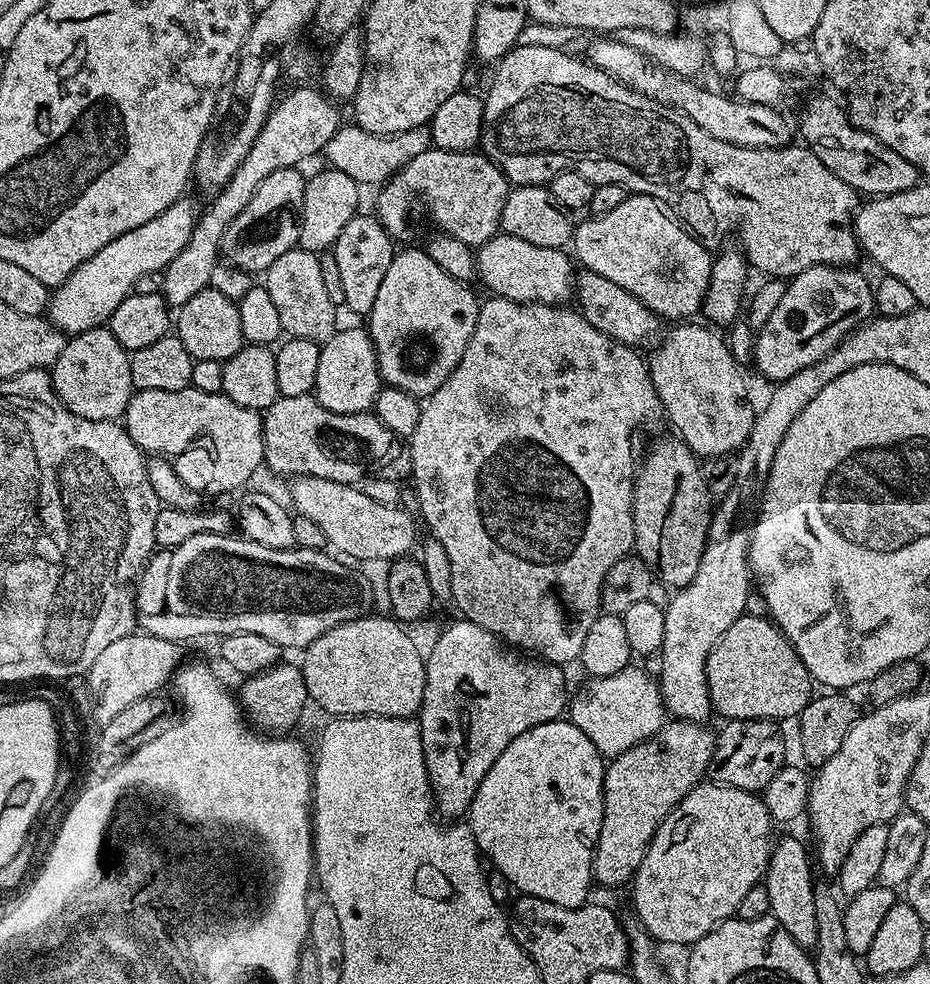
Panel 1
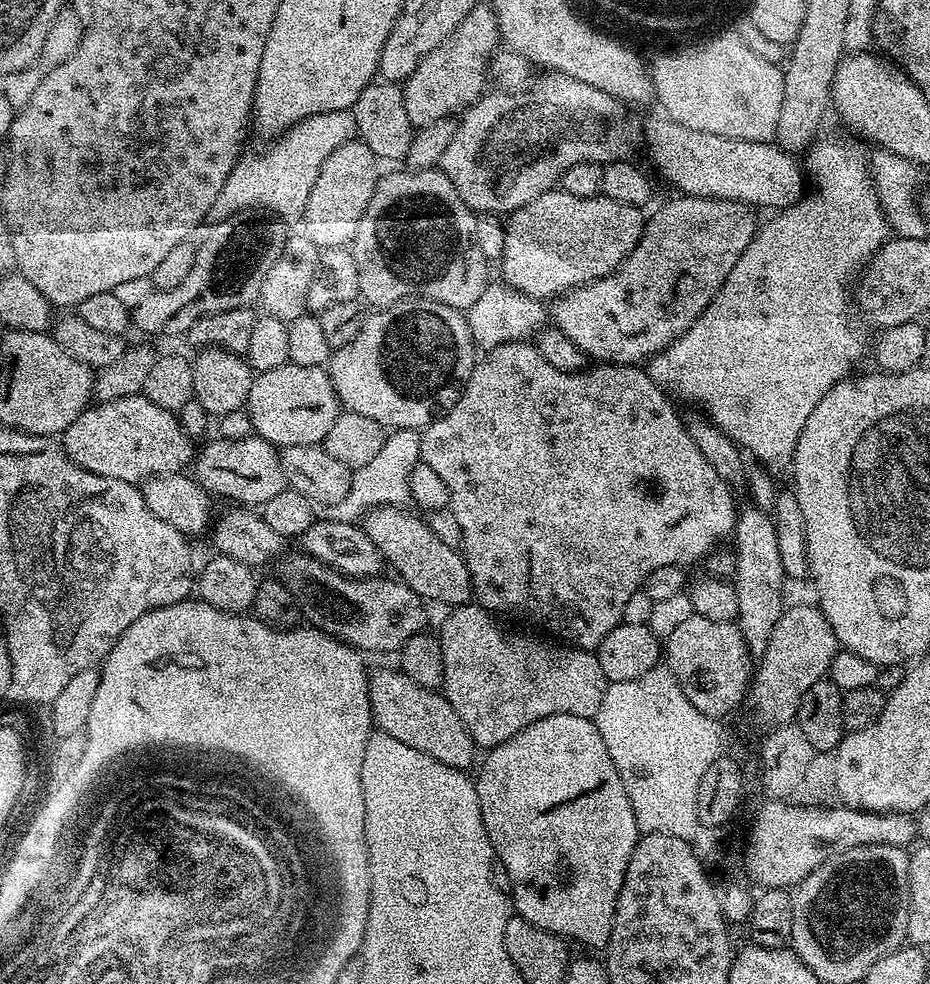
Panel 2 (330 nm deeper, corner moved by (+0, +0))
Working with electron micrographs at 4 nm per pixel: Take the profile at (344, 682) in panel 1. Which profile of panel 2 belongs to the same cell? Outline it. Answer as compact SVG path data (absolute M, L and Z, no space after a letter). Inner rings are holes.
M372 668L368 677L368 697L372 707L372 722L379 731L406 742L422 754L430 754L438 762L451 768L471 769L477 759L478 746L472 741L462 718L437 689L418 686L405 672L392 668Z

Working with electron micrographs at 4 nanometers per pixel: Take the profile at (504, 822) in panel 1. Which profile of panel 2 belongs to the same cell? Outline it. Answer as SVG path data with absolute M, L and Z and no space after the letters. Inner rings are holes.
M554 714L550 718L542 718L526 726L526 730L518 730L514 738L506 738L506 742L487 749L485 756L488 757L484 761L483 759L479 761L480 773L475 773L474 776L478 806L482 810L482 822L486 826L486 834L492 843L495 859L499 867L501 864L505 874L508 875L507 887L510 889L510 899L515 915L521 916L526 922L542 930L552 932L555 936L567 938L569 941L577 940L588 948L607 949L618 894L626 878L626 866L630 866L630 858L634 854L636 842L642 833L636 825L636 815L630 806L626 786L622 786L622 778L614 766L614 758L610 758L610 750L606 750L606 742L602 742L602 734L598 734L595 719L578 718L574 714Z

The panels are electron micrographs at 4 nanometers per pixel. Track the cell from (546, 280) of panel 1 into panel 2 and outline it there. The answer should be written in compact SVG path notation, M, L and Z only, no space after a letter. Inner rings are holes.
M683 194L677 195L675 198L677 200L666 201L653 216L649 215L647 217L644 232L640 236L639 242L636 243L630 255L628 255L613 272L597 280L591 280L588 284L579 284L577 288L572 288L569 292L563 293L551 301L551 323L555 325L555 327L560 328L562 334L566 334L566 338L570 338L570 342L574 342L574 346L578 346L578 350L582 350L593 361L606 364L631 364L636 366L645 358L651 358L655 356L657 352L663 352L677 336L681 336L682 333L703 314L706 310L706 306L715 298L716 292L726 282L730 270L734 270L738 258L742 258L746 246L750 246L750 242L756 237L758 223L756 224L755 214L757 215L757 213L753 211L749 205L741 201L707 200L704 196L685 196Z

